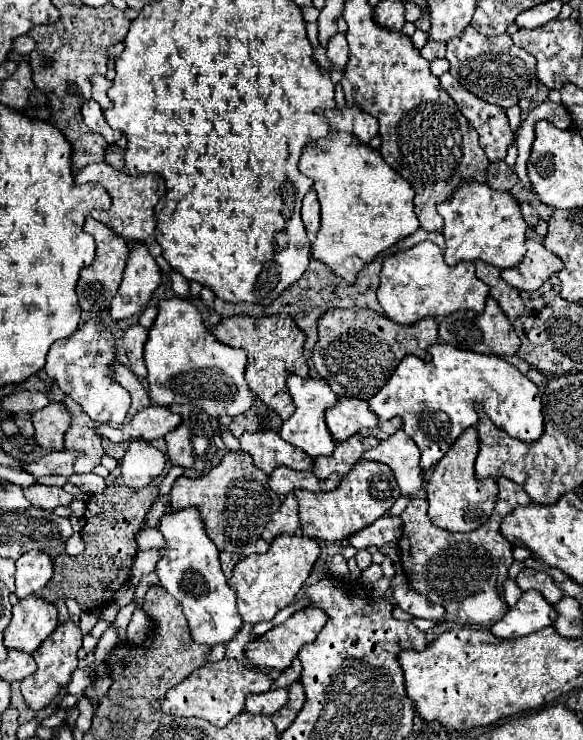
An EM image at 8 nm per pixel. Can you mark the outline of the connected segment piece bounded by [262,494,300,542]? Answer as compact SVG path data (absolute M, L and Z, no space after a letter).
M288 494L286 500L282 502L282 506L272 514L270 522L266 524L262 538L266 542L272 542L276 536L280 534L296 534L300 526L300 518L298 518L298 500L294 494Z

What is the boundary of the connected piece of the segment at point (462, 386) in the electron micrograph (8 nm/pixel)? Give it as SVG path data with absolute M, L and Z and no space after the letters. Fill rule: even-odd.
M444 342L430 346L430 354L432 362L422 362L416 356L404 358L384 388L368 400L372 412L380 420L402 416L404 432L420 448L420 466L424 470L432 468L454 444L454 440L466 428L476 424L478 414L474 404L486 406L490 420L508 436L524 442L540 440L544 432L540 390L512 364L498 356L466 352Z

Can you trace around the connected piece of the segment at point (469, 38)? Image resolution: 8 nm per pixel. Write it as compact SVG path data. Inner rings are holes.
M472 26L464 28L460 36L452 38L448 42L446 60L450 62L450 74L472 94L476 94L480 100L486 100L490 104L502 106L504 110L510 106L516 106L522 98L534 98L538 90L538 78L536 78L536 58L528 54L526 50L518 48L510 34L502 36L482 36Z

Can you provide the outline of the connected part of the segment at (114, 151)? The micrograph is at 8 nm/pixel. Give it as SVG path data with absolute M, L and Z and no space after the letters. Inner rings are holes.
M106 146L104 162L108 166L114 166L116 170L124 170L124 150L118 146Z

